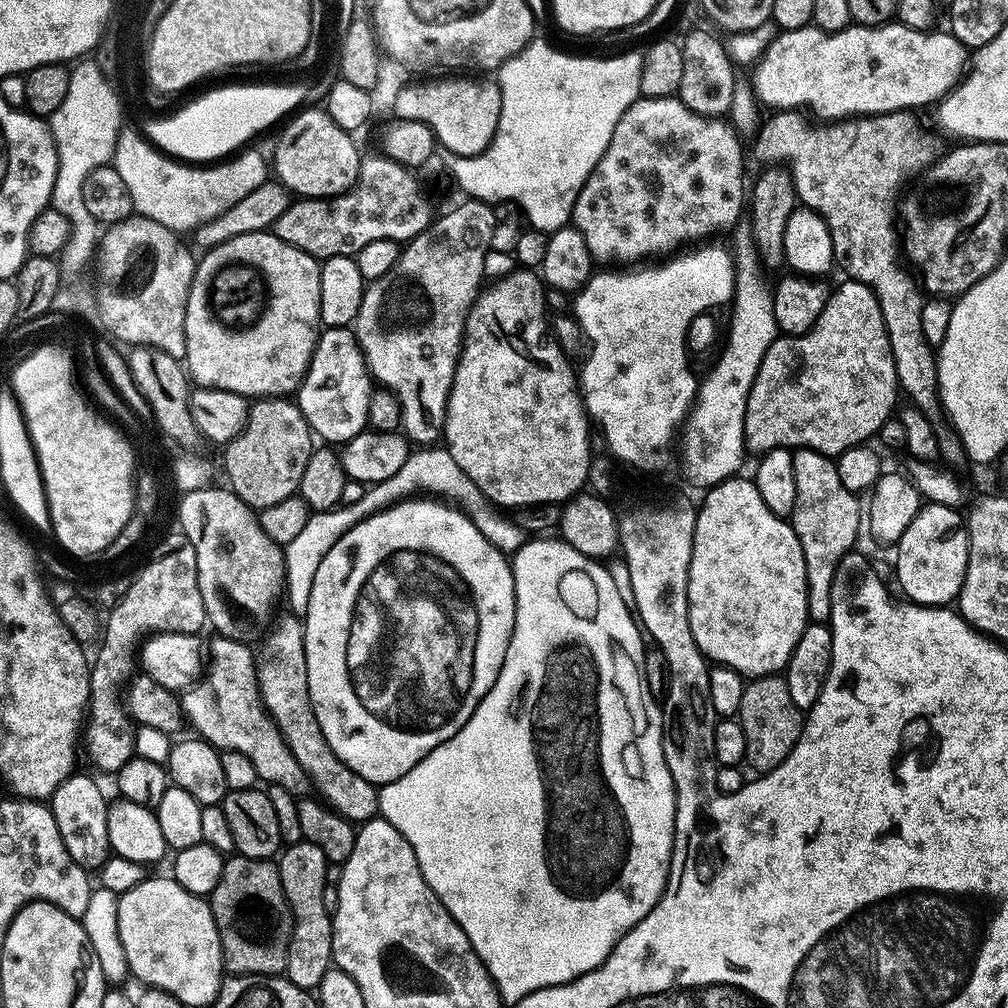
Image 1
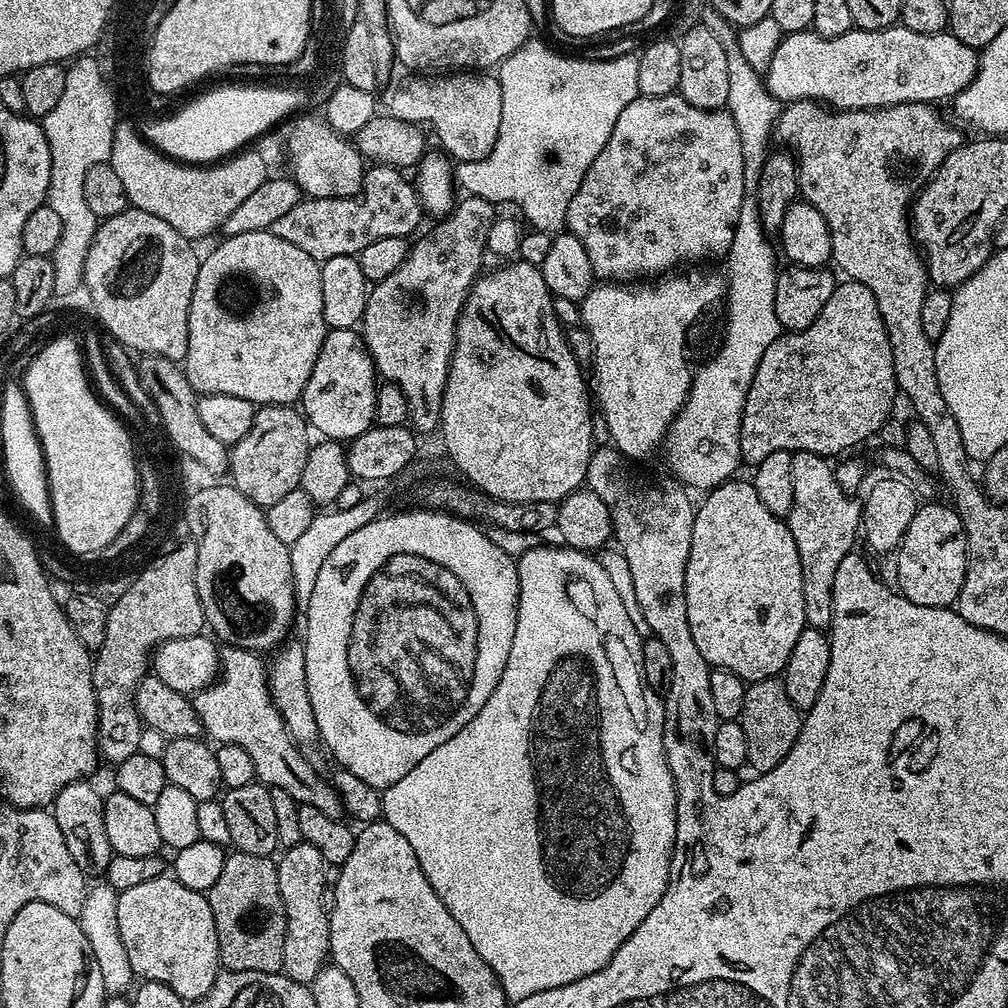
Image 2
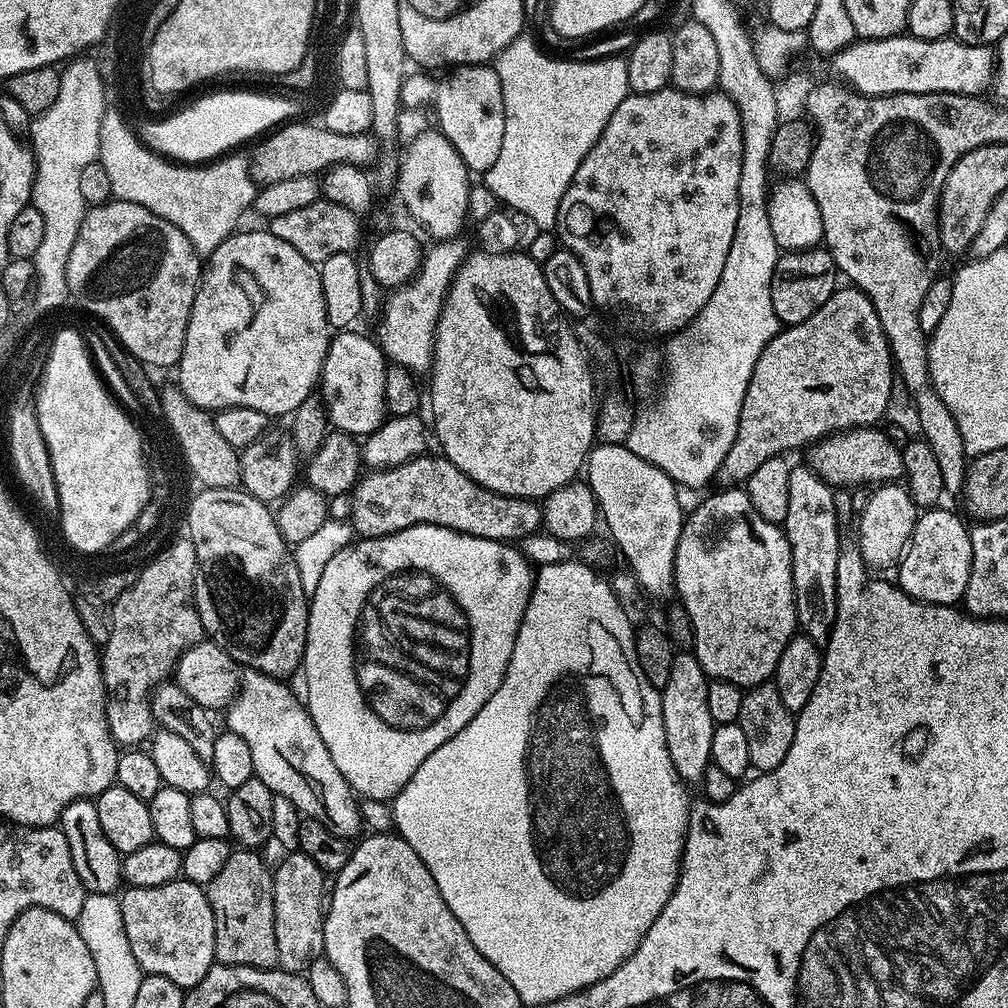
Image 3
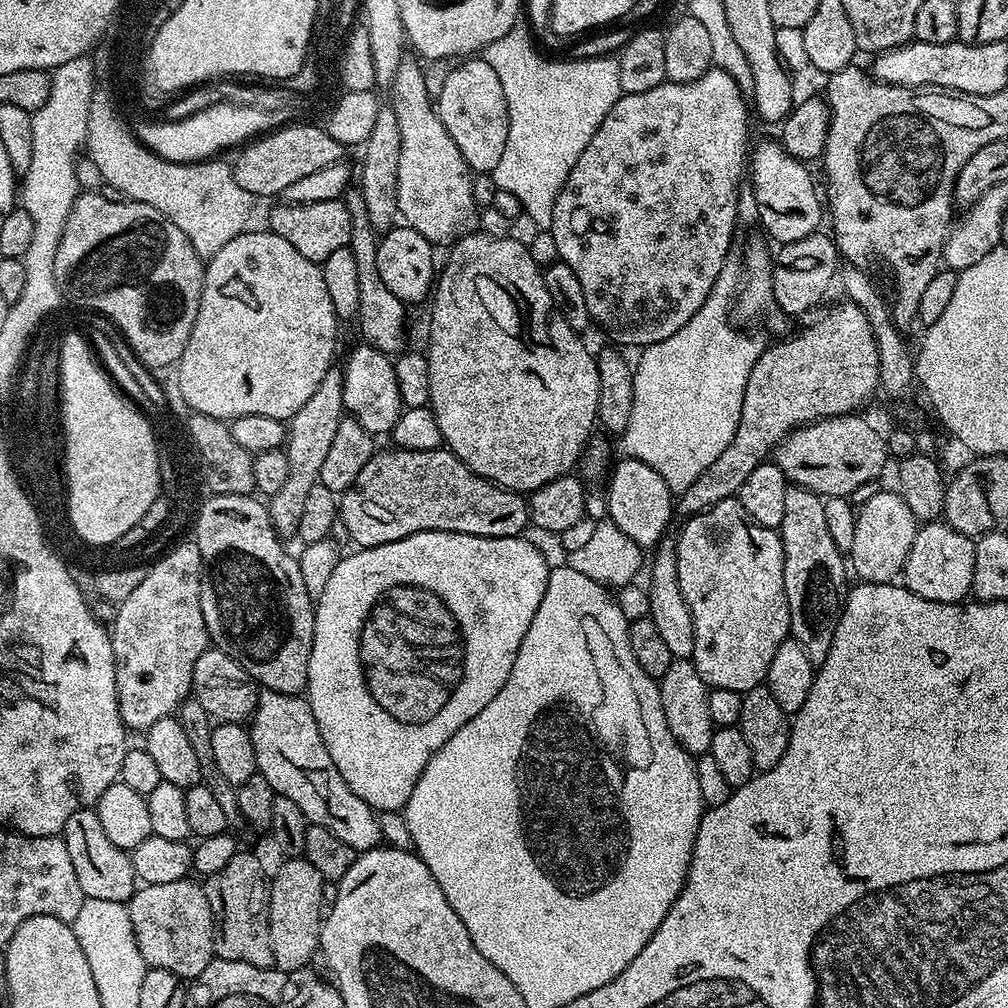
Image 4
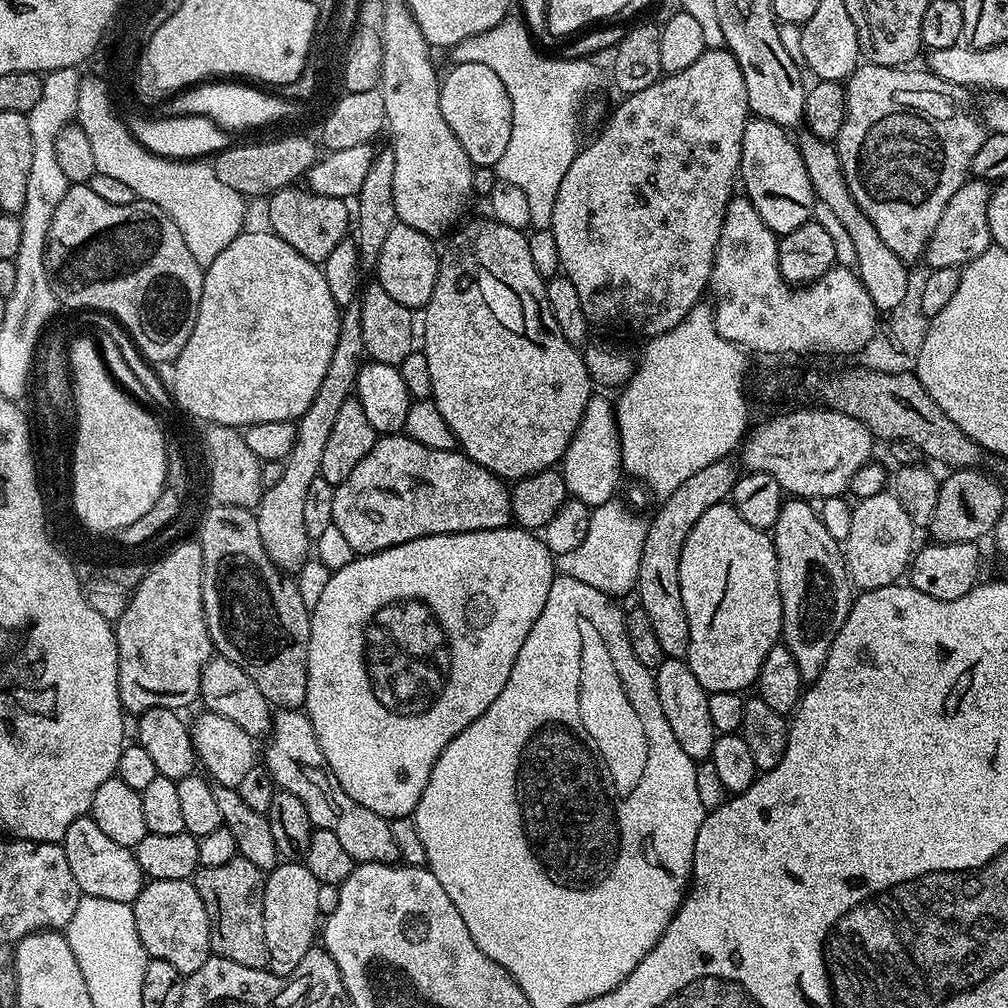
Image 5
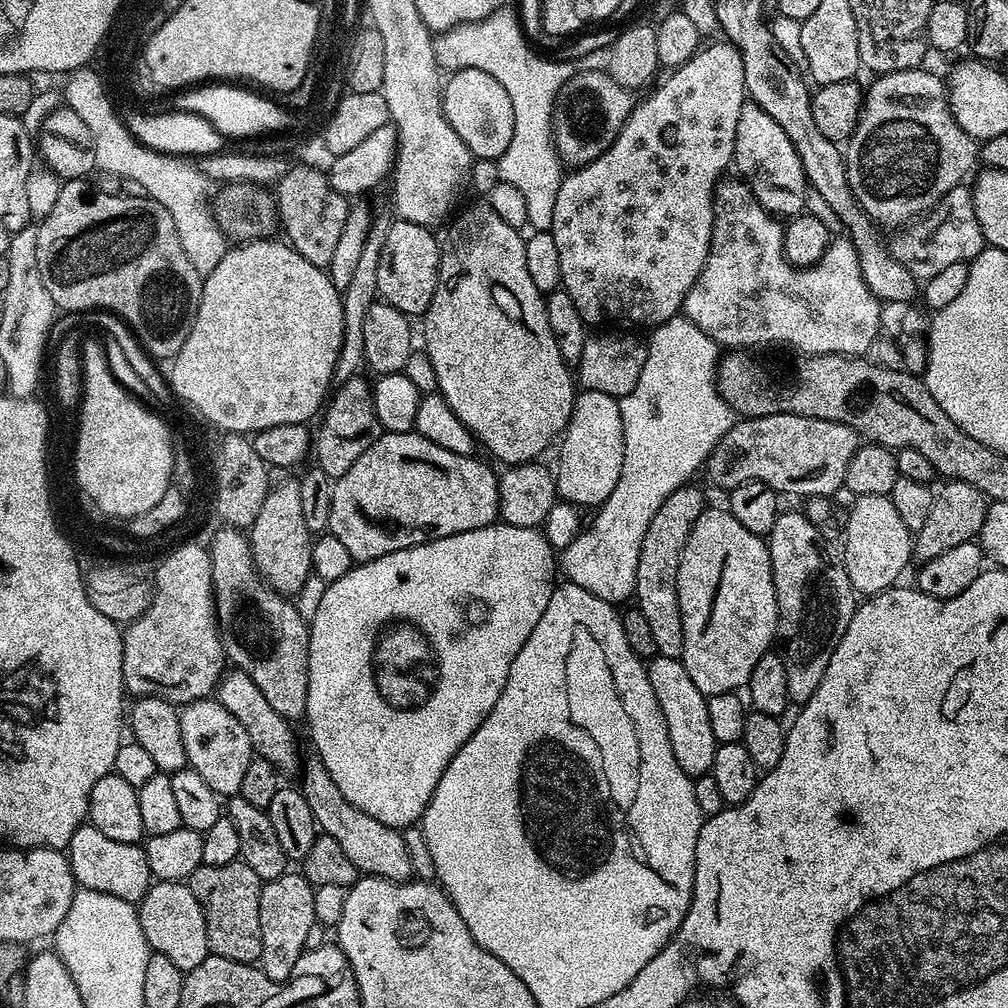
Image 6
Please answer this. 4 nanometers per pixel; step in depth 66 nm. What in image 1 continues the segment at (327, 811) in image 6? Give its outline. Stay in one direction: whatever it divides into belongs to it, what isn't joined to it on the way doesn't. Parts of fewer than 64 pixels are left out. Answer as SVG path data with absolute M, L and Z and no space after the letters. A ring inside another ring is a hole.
M213 635L212 645L207 645L207 664L199 680L187 689L182 696L182 716L192 723L197 737L208 741L216 749L226 752L246 754L250 762L254 762L254 770L258 770L260 780L265 785L277 784L295 793L300 787L305 787L306 777L302 766L290 754L290 746L282 738L278 726L268 716L260 697L260 683L256 677L256 657L253 649L247 648L244 640L231 640L229 636Z

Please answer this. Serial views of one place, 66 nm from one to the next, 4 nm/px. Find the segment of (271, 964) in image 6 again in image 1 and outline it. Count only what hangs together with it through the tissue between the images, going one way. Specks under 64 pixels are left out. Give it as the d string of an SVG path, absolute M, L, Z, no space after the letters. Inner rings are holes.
M300 839L297 844L287 845L279 853L278 867L282 878L282 890L292 908L292 941L286 979L294 987L316 990L329 969L332 959L332 912L324 901L324 887L328 884L330 865L326 854L318 850L309 840Z

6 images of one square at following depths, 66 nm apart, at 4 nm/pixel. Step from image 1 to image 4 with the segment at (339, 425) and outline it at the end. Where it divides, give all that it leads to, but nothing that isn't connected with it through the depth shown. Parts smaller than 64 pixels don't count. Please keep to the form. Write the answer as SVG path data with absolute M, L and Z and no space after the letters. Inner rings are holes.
M360 342L357 345L349 354L348 361L342 364L340 393L344 399L344 411L370 433L391 433L402 411L397 379L394 378L393 357L366 343Z

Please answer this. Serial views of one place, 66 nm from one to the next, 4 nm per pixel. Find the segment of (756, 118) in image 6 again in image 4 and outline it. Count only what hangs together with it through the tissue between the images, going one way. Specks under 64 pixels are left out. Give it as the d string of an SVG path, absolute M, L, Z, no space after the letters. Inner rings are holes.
M772 139L762 141L757 148L755 145L752 163L750 180L752 176L753 192L750 196L758 206L759 227L768 231L770 239L776 240L777 245L798 242L798 238L806 238L821 227L822 196L820 204L816 184L808 173L809 165L805 161L794 159L779 142Z

